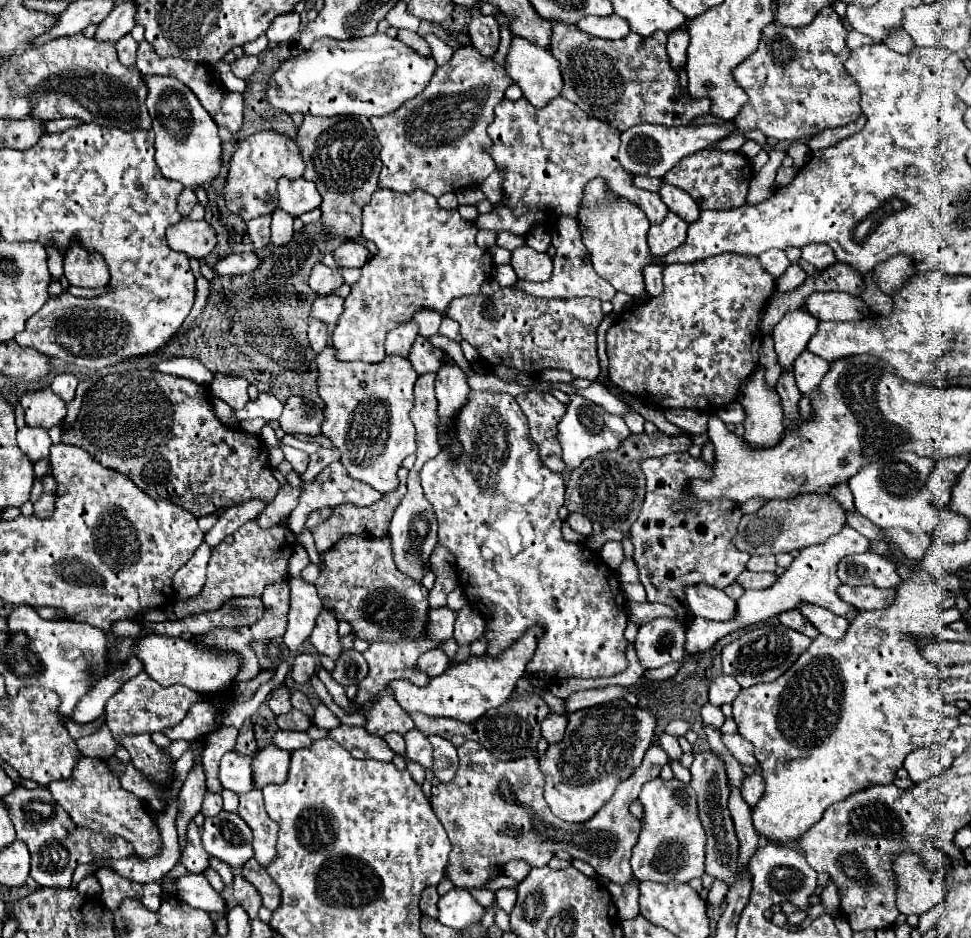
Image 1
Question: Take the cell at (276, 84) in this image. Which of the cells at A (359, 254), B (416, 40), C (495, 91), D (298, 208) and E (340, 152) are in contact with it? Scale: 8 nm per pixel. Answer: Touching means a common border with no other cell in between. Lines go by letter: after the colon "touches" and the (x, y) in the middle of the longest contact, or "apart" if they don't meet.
A: apart
B: touches (411, 49)
C: touches (407, 100)
D: apart
E: touches (337, 114)

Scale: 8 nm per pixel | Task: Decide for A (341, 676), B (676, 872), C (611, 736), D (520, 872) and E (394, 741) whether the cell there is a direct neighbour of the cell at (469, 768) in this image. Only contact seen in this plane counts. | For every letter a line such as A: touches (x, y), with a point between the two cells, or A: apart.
A: apart
B: touches (633, 848)
C: touches (600, 807)
D: touches (514, 859)
E: apart

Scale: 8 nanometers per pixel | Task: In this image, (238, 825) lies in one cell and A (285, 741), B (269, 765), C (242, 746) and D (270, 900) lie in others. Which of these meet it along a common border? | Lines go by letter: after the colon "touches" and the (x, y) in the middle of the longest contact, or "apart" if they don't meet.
A: apart
B: apart
C: apart
D: touches (245, 864)

